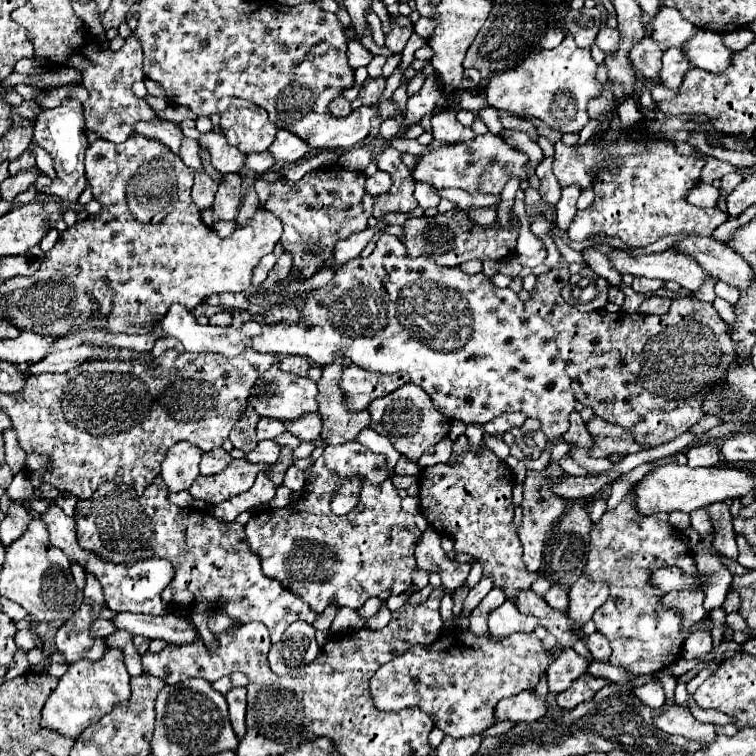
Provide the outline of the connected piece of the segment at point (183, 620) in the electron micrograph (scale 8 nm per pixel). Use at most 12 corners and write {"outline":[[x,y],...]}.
{"outline":[[119,613],[117,629],[185,645],[197,637],[189,617]]}

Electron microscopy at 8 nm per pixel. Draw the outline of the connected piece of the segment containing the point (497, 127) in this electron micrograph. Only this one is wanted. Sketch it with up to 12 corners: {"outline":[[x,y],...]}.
{"outline":[[483,107],[477,117],[499,135],[503,125],[495,107]]}

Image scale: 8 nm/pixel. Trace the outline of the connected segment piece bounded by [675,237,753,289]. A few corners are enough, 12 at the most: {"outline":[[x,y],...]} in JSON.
{"outline":[[689,237],[675,249],[709,275],[747,289],[753,269],[713,237]]}

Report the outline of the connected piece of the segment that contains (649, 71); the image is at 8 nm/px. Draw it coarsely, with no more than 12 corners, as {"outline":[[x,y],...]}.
{"outline":[[645,37],[631,49],[631,63],[645,79],[661,71],[661,49]]}

